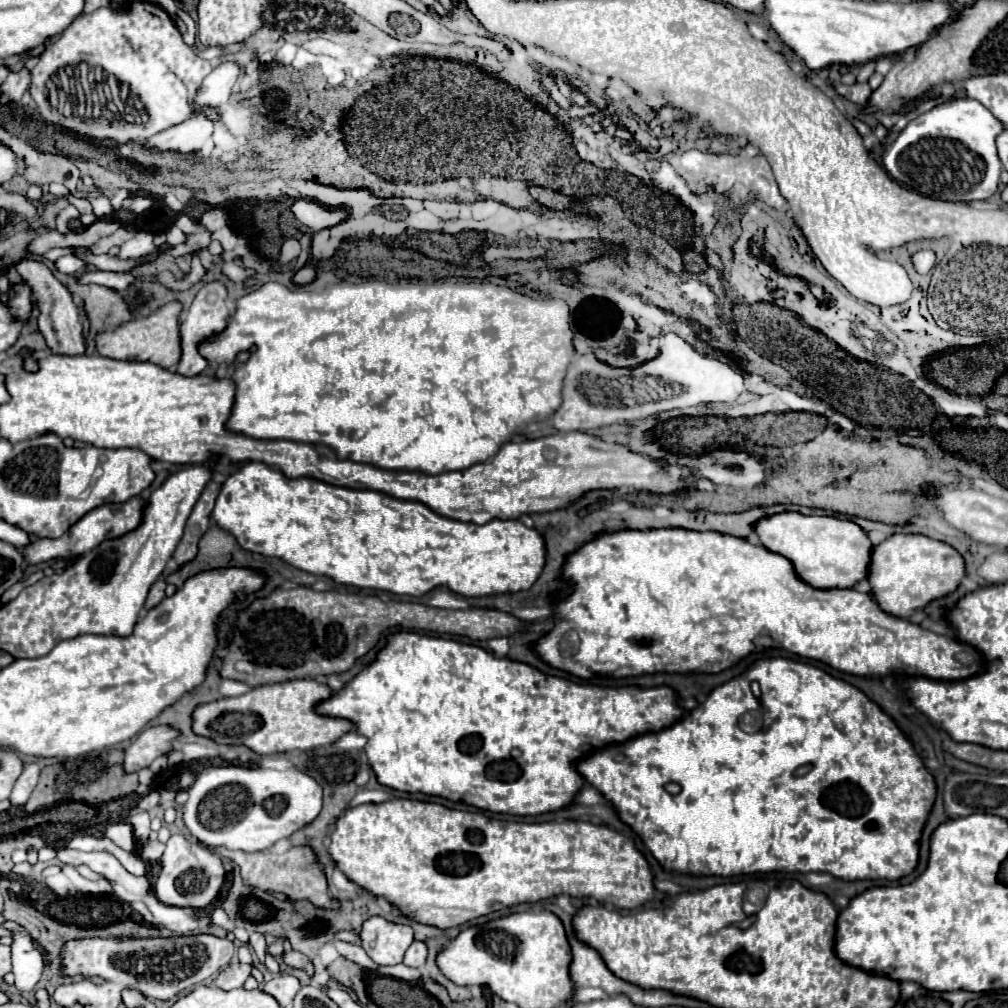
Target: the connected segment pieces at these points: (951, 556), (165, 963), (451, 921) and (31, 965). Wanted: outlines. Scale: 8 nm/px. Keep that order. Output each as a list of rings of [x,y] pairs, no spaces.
[[[895,534],[873,550],[871,564],[871,596],[891,616],[909,618],[911,614],[927,608],[933,600],[949,596],[965,578],[967,568],[963,556],[949,544],[919,536],[919,534]]]
[[[213,934],[169,938],[71,938],[61,948],[61,974],[103,978],[119,990],[131,988],[145,998],[175,1000],[189,988],[213,978],[233,958],[235,944]]]
[[[393,798],[389,802],[381,804],[361,804],[347,808],[343,816],[337,818],[337,828],[331,834],[331,848],[329,848],[333,860],[339,864],[339,870],[347,874],[349,880],[353,880],[357,886],[369,888],[375,896],[387,898],[393,906],[397,906],[403,914],[423,922],[431,924],[437,928],[453,928],[453,926],[463,926],[465,922],[471,922],[479,916],[487,916],[491,912],[499,912],[517,904],[525,902],[539,902],[545,898],[555,898],[559,894],[569,894],[575,898],[581,896],[591,896],[599,902],[613,902],[617,908],[633,910],[647,900],[655,896],[655,884],[653,884],[653,872],[645,856],[635,848],[635,842],[623,834],[619,834],[613,828],[607,826],[595,826],[591,822],[541,822],[541,824],[525,824],[525,822],[507,822],[507,820],[497,820],[497,818],[487,818],[481,812],[467,812],[467,810],[455,810],[447,808],[437,802],[419,802],[419,800],[407,800],[407,798]]]
[[[5,920],[3,928],[11,932],[11,962],[13,962],[13,974],[15,974],[15,986],[21,992],[29,992],[35,988],[37,980],[43,972],[43,958],[41,952],[33,944],[33,936],[25,926],[21,926],[15,920]]]

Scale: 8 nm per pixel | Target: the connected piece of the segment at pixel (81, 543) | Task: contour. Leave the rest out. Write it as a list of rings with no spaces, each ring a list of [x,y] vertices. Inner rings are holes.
[[[133,498],[133,500],[127,500],[123,504],[103,504],[95,510],[91,510],[89,514],[85,514],[75,526],[71,526],[69,532],[65,532],[61,538],[43,538],[43,540],[37,540],[35,544],[27,546],[23,550],[23,554],[27,556],[27,560],[31,564],[39,564],[39,562],[47,562],[47,560],[53,560],[53,558],[77,558],[77,556],[83,556],[85,552],[91,552],[95,546],[99,546],[103,540],[111,540],[111,538],[121,538],[125,536],[127,532],[135,530],[141,526],[143,522],[143,508],[147,506],[147,500],[145,498]]]

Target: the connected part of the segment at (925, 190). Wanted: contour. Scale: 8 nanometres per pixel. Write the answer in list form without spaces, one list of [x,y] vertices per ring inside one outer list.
[[[955,98],[909,122],[885,148],[883,166],[891,178],[929,198],[953,202],[987,200],[999,190],[1003,166],[995,140],[1003,130],[1003,122],[981,102]]]

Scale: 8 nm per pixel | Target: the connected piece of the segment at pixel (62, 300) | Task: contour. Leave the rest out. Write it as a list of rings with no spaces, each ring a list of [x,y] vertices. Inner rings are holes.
[[[25,256],[15,264],[15,268],[21,274],[21,278],[35,290],[35,300],[37,300],[37,308],[39,308],[39,330],[45,336],[51,354],[61,354],[61,356],[85,354],[85,340],[81,334],[83,324],[81,324],[79,310],[77,310],[77,304],[73,300],[71,292],[53,276],[53,272],[45,266],[43,260]]]

